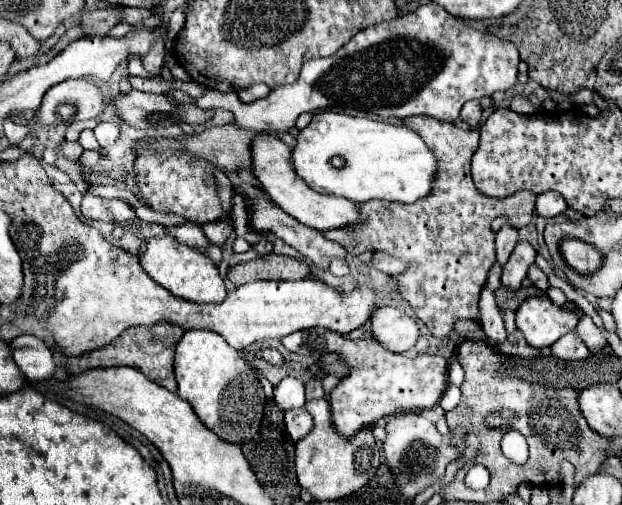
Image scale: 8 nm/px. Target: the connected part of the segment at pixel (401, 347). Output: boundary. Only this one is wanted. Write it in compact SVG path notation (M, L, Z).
M393 306L377 308L371 316L371 334L373 340L379 342L385 350L393 354L401 354L415 346L419 338L417 322Z

